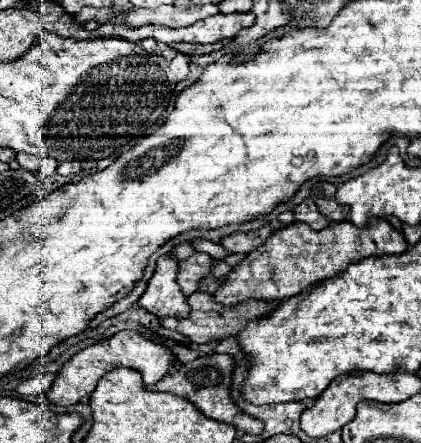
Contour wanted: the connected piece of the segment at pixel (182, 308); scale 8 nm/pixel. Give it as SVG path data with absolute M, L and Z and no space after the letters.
M172 255L160 257L156 263L156 271L148 283L148 289L138 299L136 305L160 319L188 317L190 305L186 303L186 295L182 293L176 275L178 275L178 259L174 259Z

